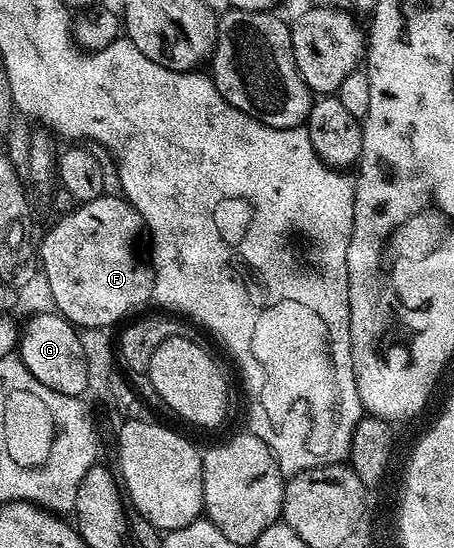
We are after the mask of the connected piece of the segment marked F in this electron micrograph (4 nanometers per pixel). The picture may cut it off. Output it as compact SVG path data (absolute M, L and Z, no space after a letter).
M106 192L101 198L77 205L70 214L61 215L57 220L40 238L36 250L40 270L50 282L57 313L78 328L110 328L113 322L121 323L130 316L125 314L132 313L137 306L151 301L154 272L147 263L146 266L142 263L134 247L138 233L143 233L144 223L132 203Z

